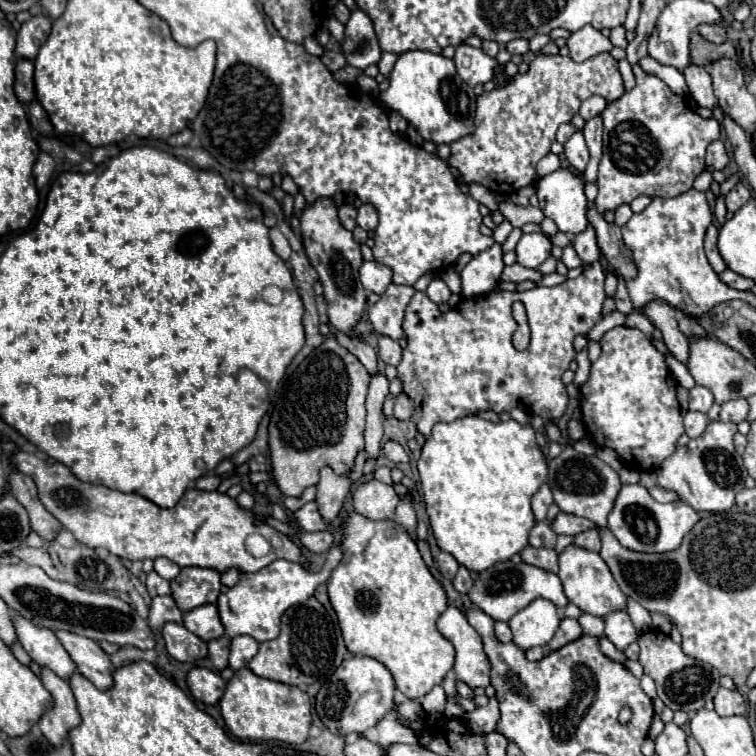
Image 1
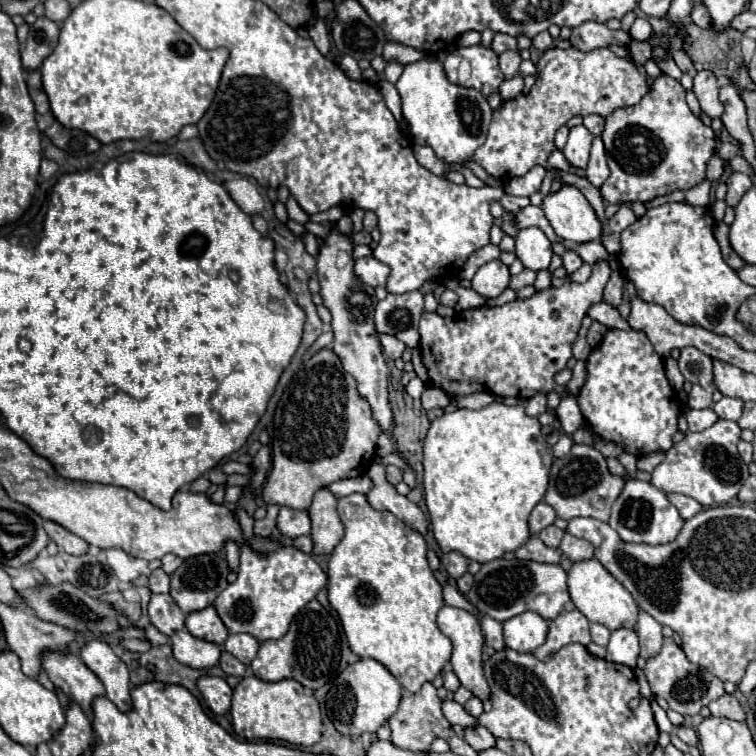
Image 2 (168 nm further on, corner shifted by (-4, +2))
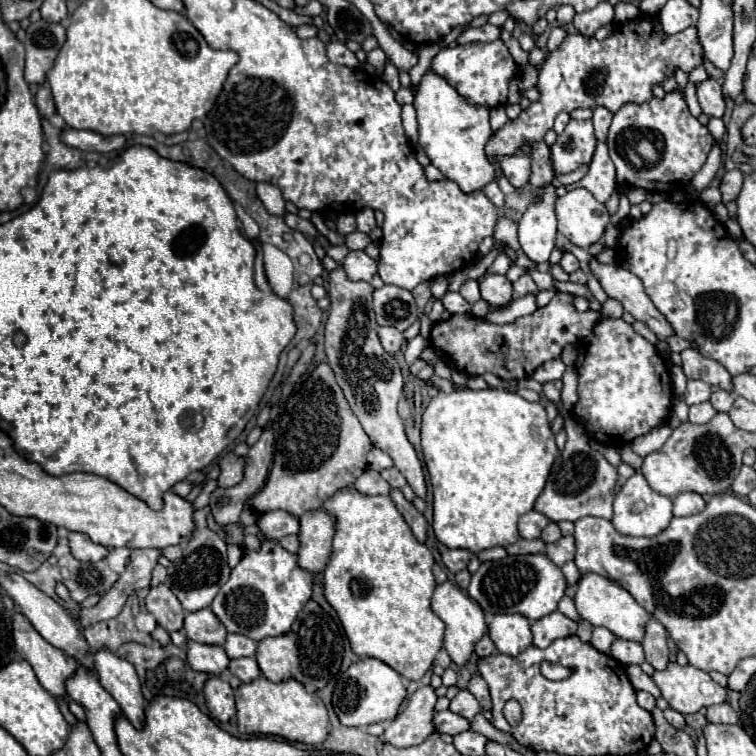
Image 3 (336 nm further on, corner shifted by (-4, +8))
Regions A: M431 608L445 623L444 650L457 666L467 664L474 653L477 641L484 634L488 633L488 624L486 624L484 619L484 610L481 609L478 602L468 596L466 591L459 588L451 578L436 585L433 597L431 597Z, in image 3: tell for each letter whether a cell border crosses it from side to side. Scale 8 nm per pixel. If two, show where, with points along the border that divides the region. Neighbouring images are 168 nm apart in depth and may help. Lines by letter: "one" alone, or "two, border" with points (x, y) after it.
A: one

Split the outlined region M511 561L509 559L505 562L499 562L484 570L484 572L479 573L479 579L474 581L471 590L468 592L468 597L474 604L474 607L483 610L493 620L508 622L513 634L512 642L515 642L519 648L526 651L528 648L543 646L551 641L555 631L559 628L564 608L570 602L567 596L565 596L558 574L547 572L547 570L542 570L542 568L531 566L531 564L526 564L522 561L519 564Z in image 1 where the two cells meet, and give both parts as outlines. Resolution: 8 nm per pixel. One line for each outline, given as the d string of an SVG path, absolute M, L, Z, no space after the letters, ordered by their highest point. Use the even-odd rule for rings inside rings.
M509 559L505 562L499 562L479 573L479 579L474 581L468 592L469 600L474 604L474 607L483 610L495 621L508 622L531 601L537 598L546 598L557 606L560 614L563 614L564 608L570 602L565 596L558 574L547 572L547 570L542 570L542 568L531 566L531 564L522 561L519 564L511 561Z
M537 598L508 621L513 641L523 651L551 641L563 615L546 598Z

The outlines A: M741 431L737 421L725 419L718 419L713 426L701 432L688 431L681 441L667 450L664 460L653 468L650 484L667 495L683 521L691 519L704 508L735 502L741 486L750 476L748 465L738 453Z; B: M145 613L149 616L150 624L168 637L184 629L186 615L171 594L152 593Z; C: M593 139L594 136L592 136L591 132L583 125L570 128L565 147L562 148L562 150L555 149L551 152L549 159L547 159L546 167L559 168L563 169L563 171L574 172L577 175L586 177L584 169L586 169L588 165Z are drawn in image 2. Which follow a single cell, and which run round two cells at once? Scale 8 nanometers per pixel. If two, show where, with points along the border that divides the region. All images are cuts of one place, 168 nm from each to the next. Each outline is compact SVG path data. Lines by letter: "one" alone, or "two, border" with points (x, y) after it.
A: two, border (667, 495), (674, 492), (684, 493), (692, 497), (703, 508)
B: one
C: two, border (562, 150), (564, 159), (571, 166), (583, 169)

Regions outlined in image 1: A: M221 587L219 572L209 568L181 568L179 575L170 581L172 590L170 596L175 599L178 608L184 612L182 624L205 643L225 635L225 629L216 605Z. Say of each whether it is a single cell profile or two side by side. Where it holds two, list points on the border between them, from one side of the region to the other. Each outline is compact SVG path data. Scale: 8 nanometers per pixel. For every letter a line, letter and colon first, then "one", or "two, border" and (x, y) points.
A: two, border (215, 603), (203, 603), (184, 612)

